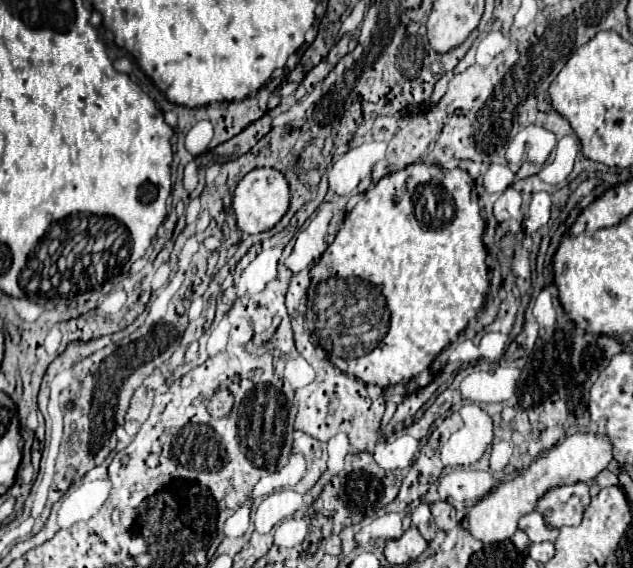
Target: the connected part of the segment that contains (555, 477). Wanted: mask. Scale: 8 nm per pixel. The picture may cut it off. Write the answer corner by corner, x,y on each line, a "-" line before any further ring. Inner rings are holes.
593,433
569,435
563,443
539,455
539,459
535,459
521,477
515,477
513,481
503,483
487,499
481,499
467,511
471,535
483,543
507,541
517,531
519,517
523,517
525,513
531,513
535,509
537,499
547,489
557,485
571,485
577,481
583,481
583,483
593,481
603,469
607,469
611,459
613,459
613,447
607,435
593,435

